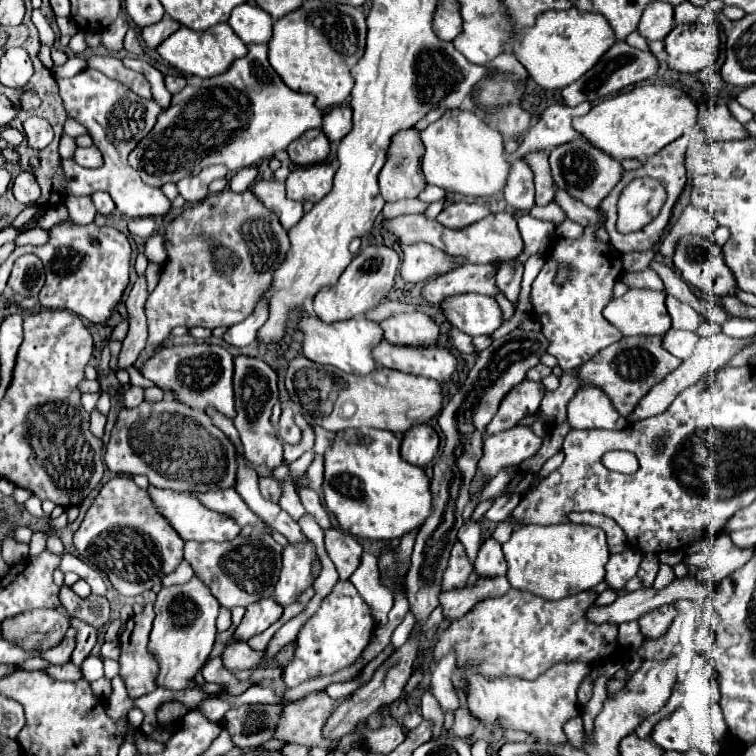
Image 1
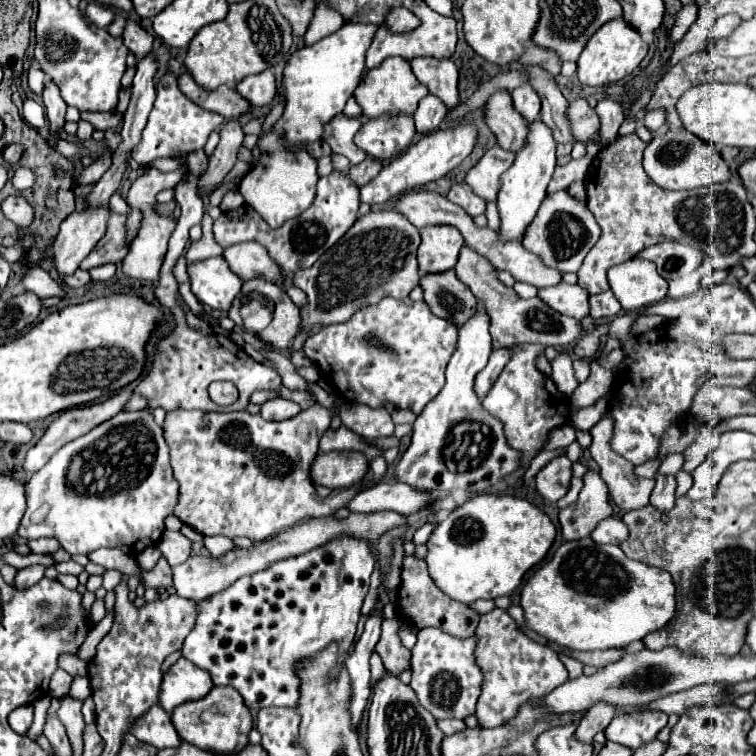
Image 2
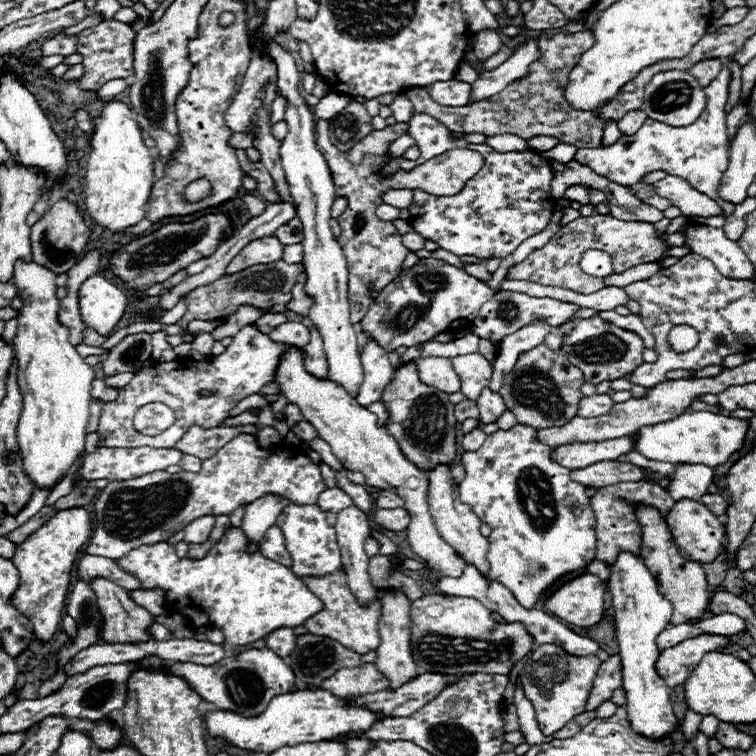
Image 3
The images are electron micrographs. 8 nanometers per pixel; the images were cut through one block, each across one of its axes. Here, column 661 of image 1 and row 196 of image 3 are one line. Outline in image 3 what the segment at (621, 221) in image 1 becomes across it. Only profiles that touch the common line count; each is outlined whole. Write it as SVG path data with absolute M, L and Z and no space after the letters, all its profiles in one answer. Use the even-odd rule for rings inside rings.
M198 178L192 184L188 184L188 188L184 190L184 198L188 202L202 202L204 198L208 198L212 194L212 184L206 178Z

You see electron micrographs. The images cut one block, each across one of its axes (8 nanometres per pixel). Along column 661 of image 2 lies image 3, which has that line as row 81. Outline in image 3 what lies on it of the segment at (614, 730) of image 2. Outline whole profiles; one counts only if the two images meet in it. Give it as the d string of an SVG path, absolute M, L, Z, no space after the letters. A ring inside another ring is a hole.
M720 70L716 80L708 84L706 96L708 104L706 110L700 114L700 118L690 124L688 128L672 128L668 124L660 124L656 120L646 120L638 132L632 136L620 136L618 142L612 146L598 146L598 148L580 148L574 156L580 164L586 164L590 170L594 170L600 176L606 176L608 180L622 184L622 186L632 186L640 182L646 174L662 170L672 176L680 176L688 180L694 188L700 192L712 196L720 206L724 208L724 218L734 212L734 204L722 200L718 196L718 186L720 178L724 176L728 168L728 134L726 134L726 102L728 102L728 82L730 82L732 72L730 70Z

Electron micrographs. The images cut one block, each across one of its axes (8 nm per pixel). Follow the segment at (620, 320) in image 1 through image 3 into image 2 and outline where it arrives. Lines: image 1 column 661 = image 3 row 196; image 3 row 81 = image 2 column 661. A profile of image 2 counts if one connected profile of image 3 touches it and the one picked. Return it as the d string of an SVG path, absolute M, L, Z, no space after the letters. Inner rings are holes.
M634 258L610 268L608 282L626 312L642 310L664 300L668 294L668 282L658 276L654 264L642 258Z

